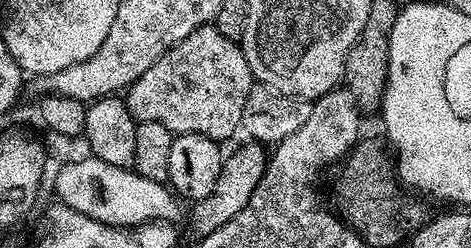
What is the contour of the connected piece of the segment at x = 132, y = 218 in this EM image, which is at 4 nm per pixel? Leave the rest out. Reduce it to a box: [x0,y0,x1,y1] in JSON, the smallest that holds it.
[54,157,183,229]

